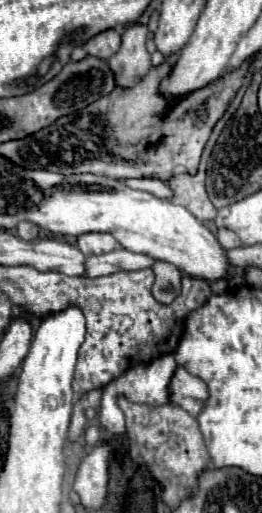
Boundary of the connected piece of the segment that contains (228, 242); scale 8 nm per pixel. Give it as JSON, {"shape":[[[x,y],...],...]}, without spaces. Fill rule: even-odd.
{"shape":[[[218,229],[216,239],[218,239],[220,245],[226,247],[226,249],[232,249],[232,247],[240,247],[240,245],[242,245],[242,241],[240,241],[240,239],[236,237],[236,233],[232,233],[230,229]]]}

